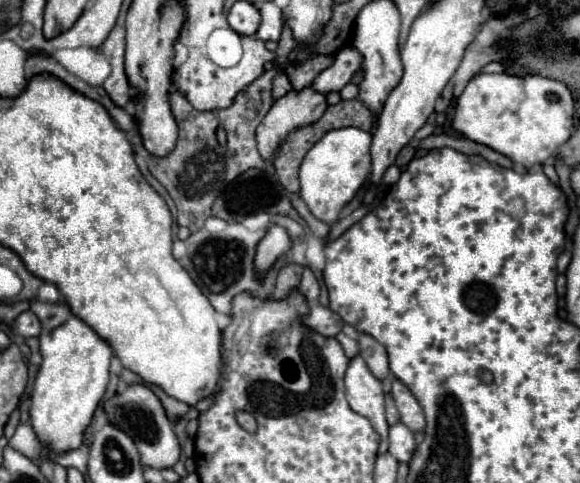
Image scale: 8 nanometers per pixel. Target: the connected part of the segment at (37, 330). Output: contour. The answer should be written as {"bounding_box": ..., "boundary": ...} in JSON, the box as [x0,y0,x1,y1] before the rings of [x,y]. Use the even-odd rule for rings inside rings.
{"bounding_box":[16,311,42,337],"boundary":[[[24,311],[16,317],[16,331],[22,337],[40,337],[42,325],[40,325],[38,317],[32,311]]]}

